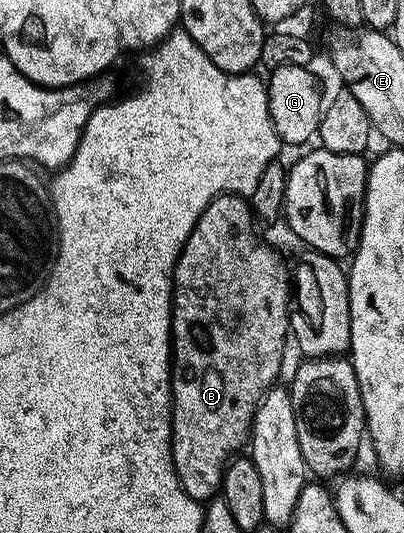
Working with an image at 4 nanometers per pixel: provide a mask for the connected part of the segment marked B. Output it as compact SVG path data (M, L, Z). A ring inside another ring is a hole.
M225 194L223 196L215 196L213 200L206 206L206 210L198 218L198 222L194 226L194 230L190 234L190 238L184 243L184 248L180 251L180 256L176 260L176 266L172 269L172 461L176 467L176 473L180 479L180 485L186 490L186 494L190 494L190 498L201 502L207 502L221 491L221 484L224 480L224 472L230 463L230 457L239 453L240 447L245 447L246 441L249 439L252 430L252 419L256 413L256 406L260 399L263 398L265 392L277 383L276 375L280 372L280 363L284 360L284 343L290 340L290 268L284 265L284 260L271 248L268 244L256 240L256 232L252 229L254 225L254 213L250 207L249 201L243 196L234 196Z

